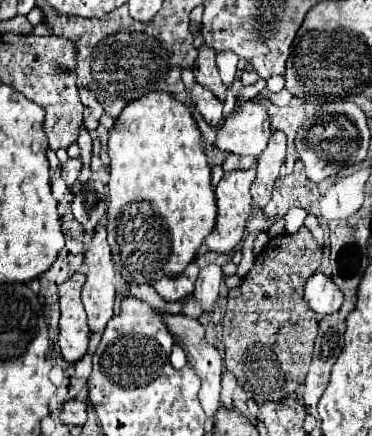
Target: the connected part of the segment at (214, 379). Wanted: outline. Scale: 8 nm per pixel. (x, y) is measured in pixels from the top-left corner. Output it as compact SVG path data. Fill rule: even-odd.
M156 309L160 315L162 315L162 321L166 323L168 331L174 335L176 343L186 351L186 357L188 357L188 365L198 373L198 377L202 379L202 389L200 389L200 403L202 403L202 409L206 413L208 419L214 417L214 413L218 411L220 407L220 377L224 373L224 361L222 361L222 355L218 353L218 349L214 345L210 345L204 337L204 325L198 321L198 319L192 319L188 315L172 315L172 313L166 313L166 311L160 311Z

